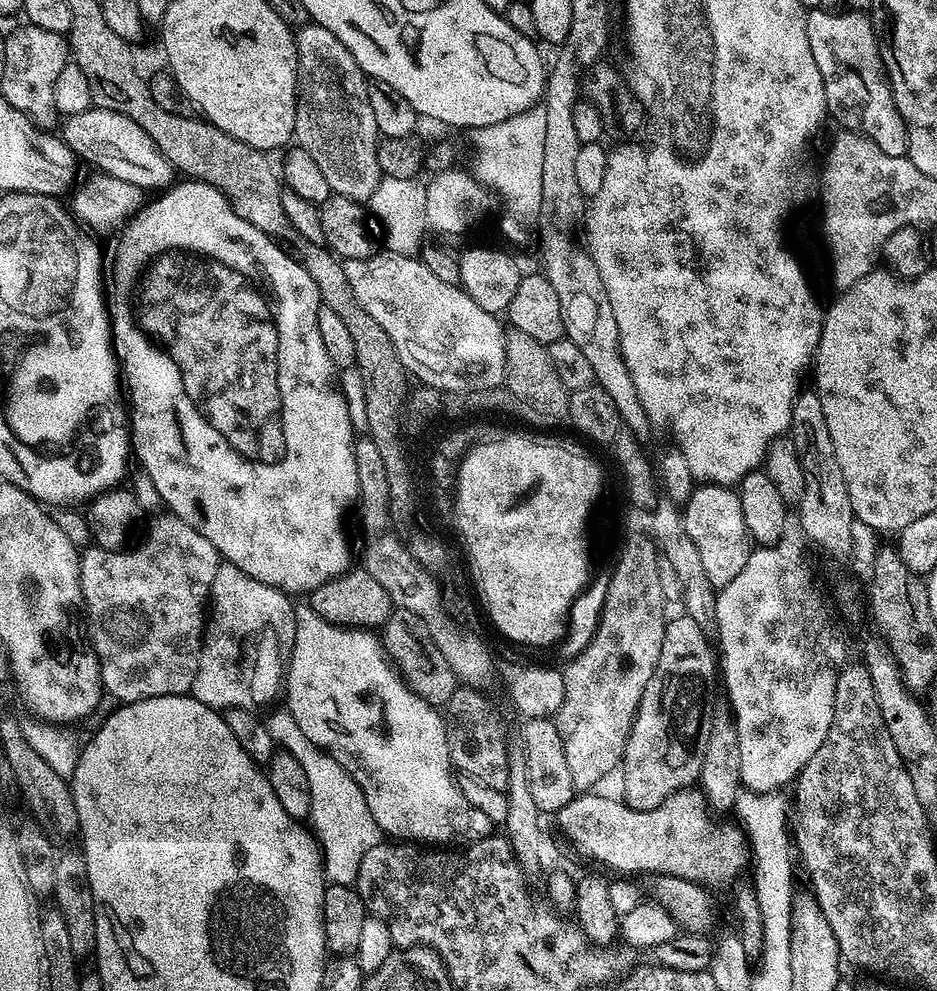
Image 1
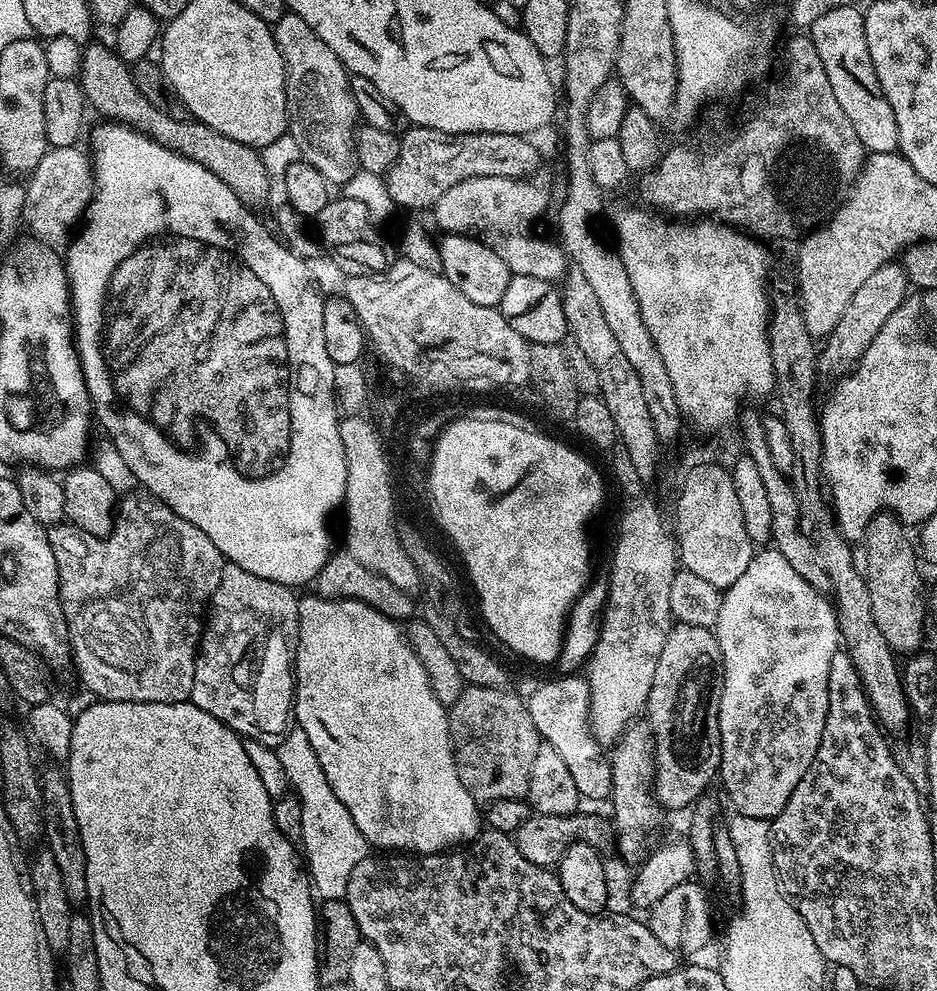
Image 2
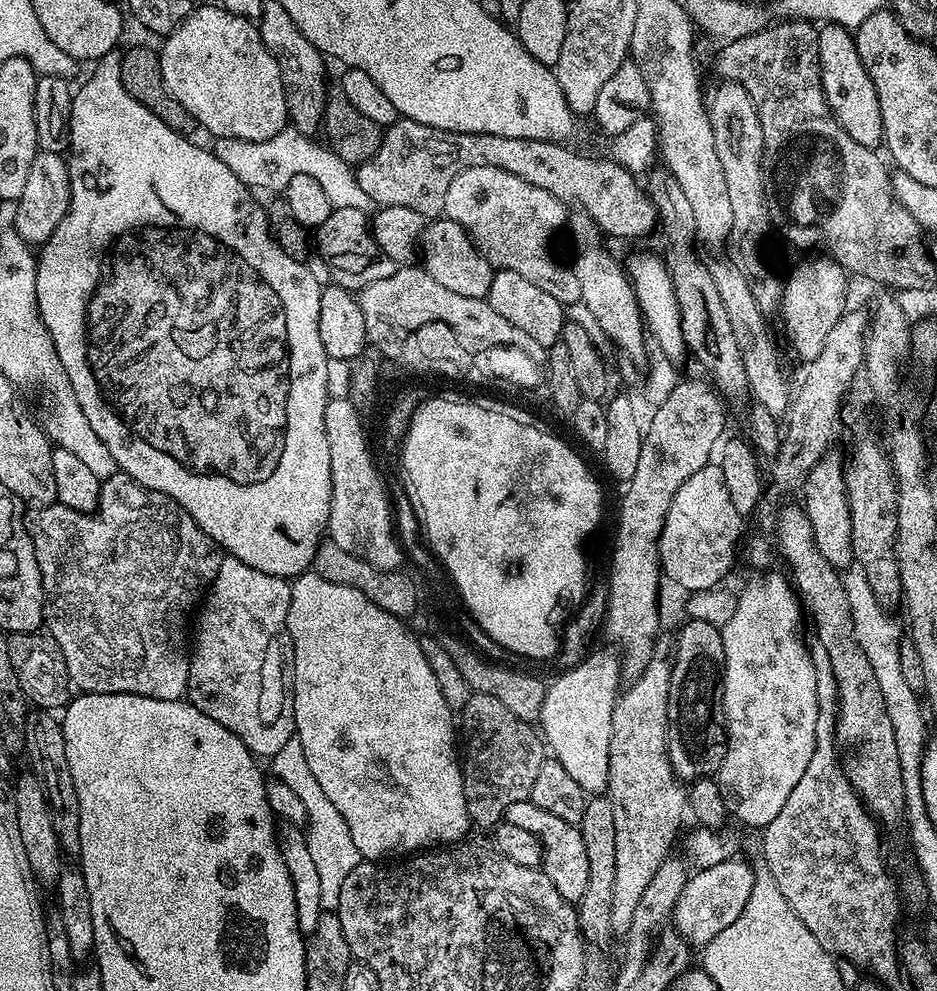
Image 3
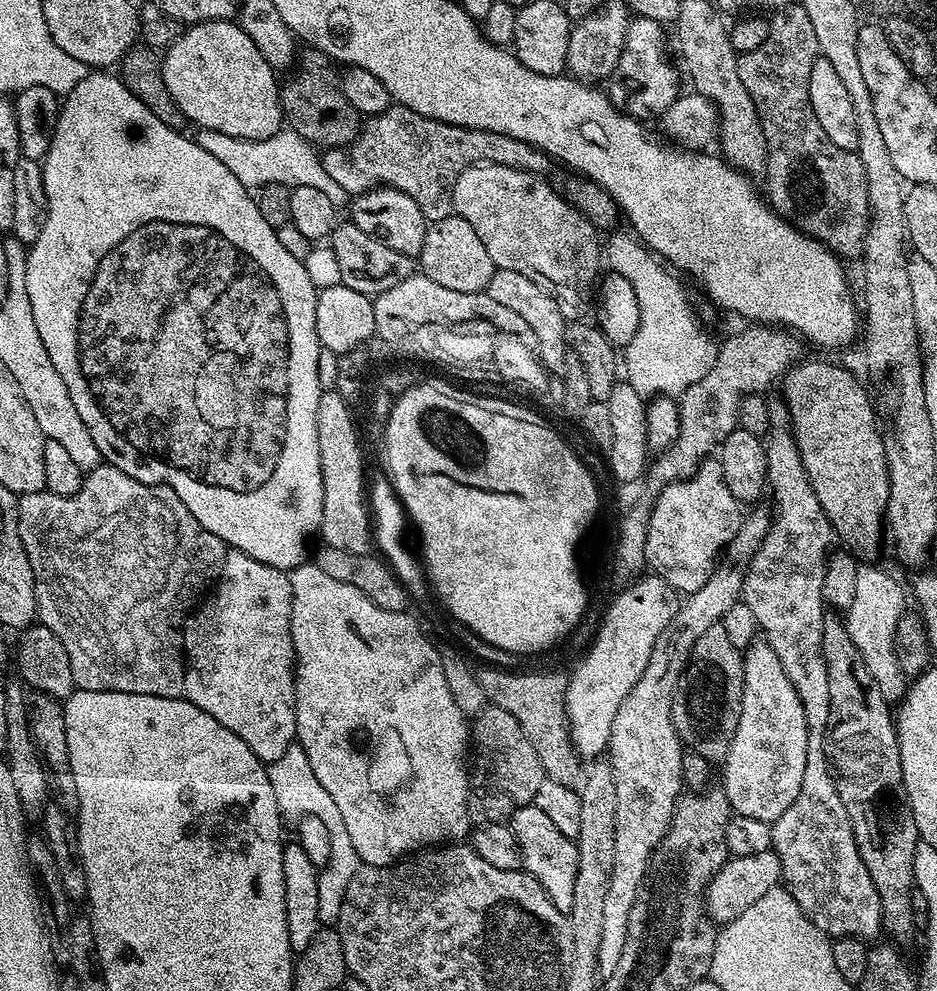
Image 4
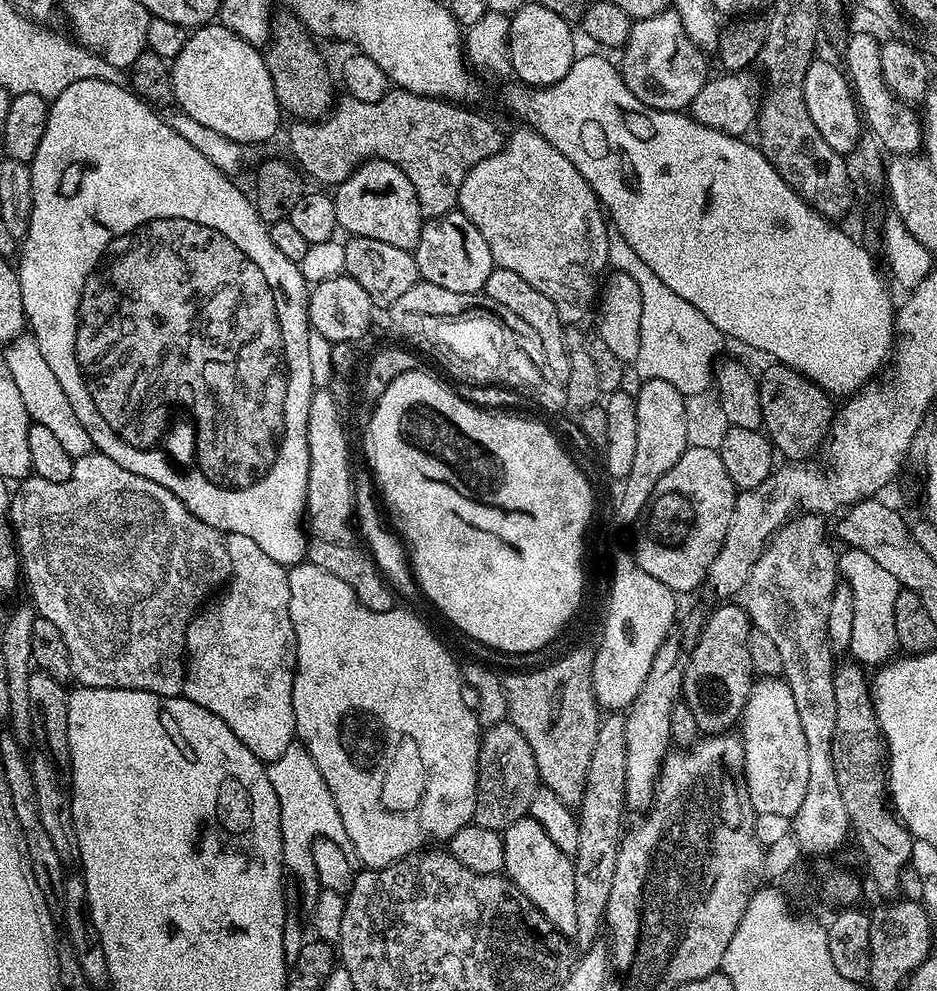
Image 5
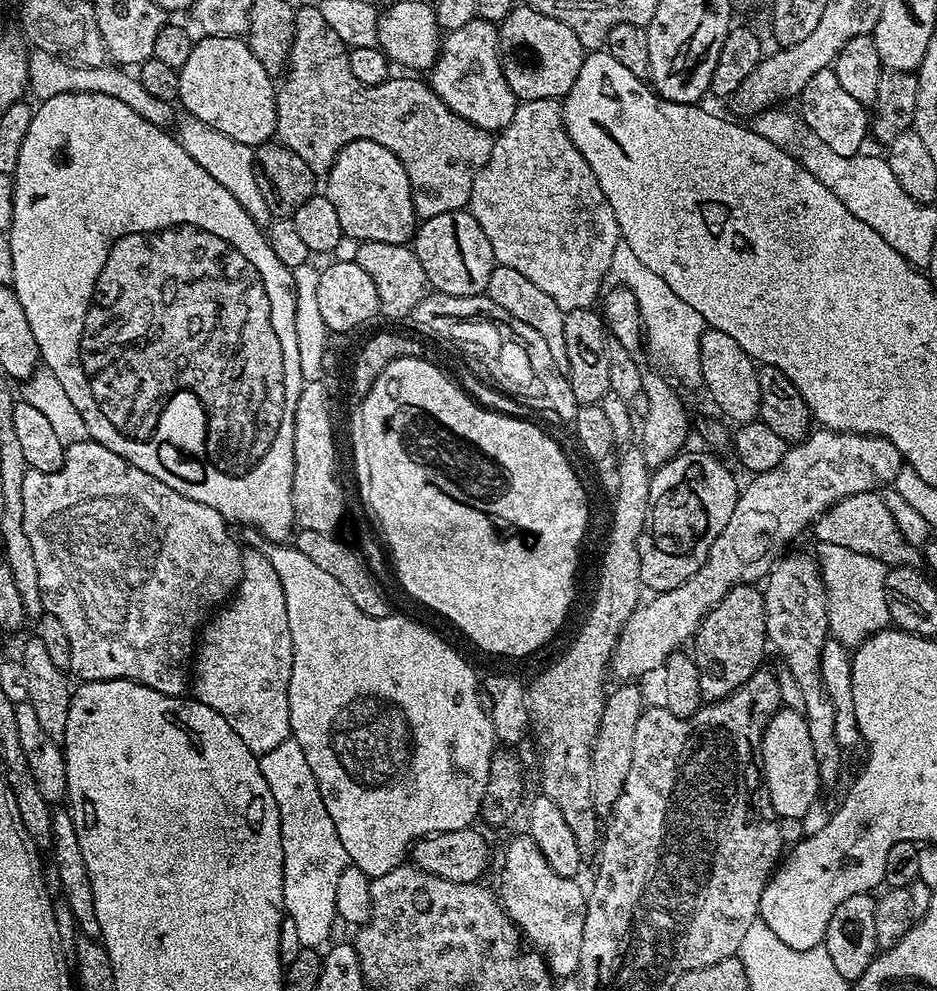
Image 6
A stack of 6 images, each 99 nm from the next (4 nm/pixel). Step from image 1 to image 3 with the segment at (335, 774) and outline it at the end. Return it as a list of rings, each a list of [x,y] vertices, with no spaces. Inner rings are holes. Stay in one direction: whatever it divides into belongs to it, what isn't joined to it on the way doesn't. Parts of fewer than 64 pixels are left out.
[[[293,738],[286,742],[286,746],[278,750],[278,754],[270,757],[270,764],[271,775],[286,782],[286,786],[290,786],[290,790],[294,790],[294,794],[298,794],[299,800],[306,805],[310,858],[318,869],[318,878],[322,882],[322,906],[326,910],[334,910],[338,906],[338,894],[342,890],[342,882],[346,882],[346,874],[350,874],[354,866],[362,863],[358,846],[354,846],[354,838],[350,838],[350,826],[346,826],[346,818],[342,818],[342,814],[334,810],[334,802],[330,802],[330,798],[326,798],[326,793],[322,791],[322,786],[318,786],[318,781],[306,762],[306,750],[302,750],[300,740]]]

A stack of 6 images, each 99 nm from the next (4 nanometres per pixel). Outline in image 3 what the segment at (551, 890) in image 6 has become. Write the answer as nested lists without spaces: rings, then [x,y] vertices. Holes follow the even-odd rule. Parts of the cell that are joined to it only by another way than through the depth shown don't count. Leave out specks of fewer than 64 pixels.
[[[529,799],[515,802],[506,809],[503,819],[507,823],[519,826],[521,830],[530,830],[540,839],[540,845],[544,847],[542,871],[548,875],[550,882],[554,882],[554,890],[558,890],[564,900],[579,902],[586,894],[586,882],[590,875],[586,846],[582,843],[579,827],[549,814],[547,810],[542,810],[542,806],[534,806],[534,802]]]

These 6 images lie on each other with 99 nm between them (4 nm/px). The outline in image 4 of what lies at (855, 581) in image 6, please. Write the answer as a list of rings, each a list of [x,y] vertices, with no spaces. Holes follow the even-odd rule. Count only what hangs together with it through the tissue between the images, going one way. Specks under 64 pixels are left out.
[[[864,562],[855,569],[854,578],[858,582],[858,586],[854,589],[854,606],[847,613],[846,623],[850,638],[854,638],[854,646],[858,646],[866,667],[870,669],[870,674],[874,674],[874,682],[878,686],[878,690],[882,690],[882,698],[886,698],[886,702],[890,706],[896,706],[904,699],[910,683],[909,677],[902,674],[902,666],[898,666],[898,657],[894,654],[894,630],[898,626],[898,618],[906,611],[906,605],[904,605],[906,588],[905,585],[903,588],[886,569],[872,567],[876,566]]]

